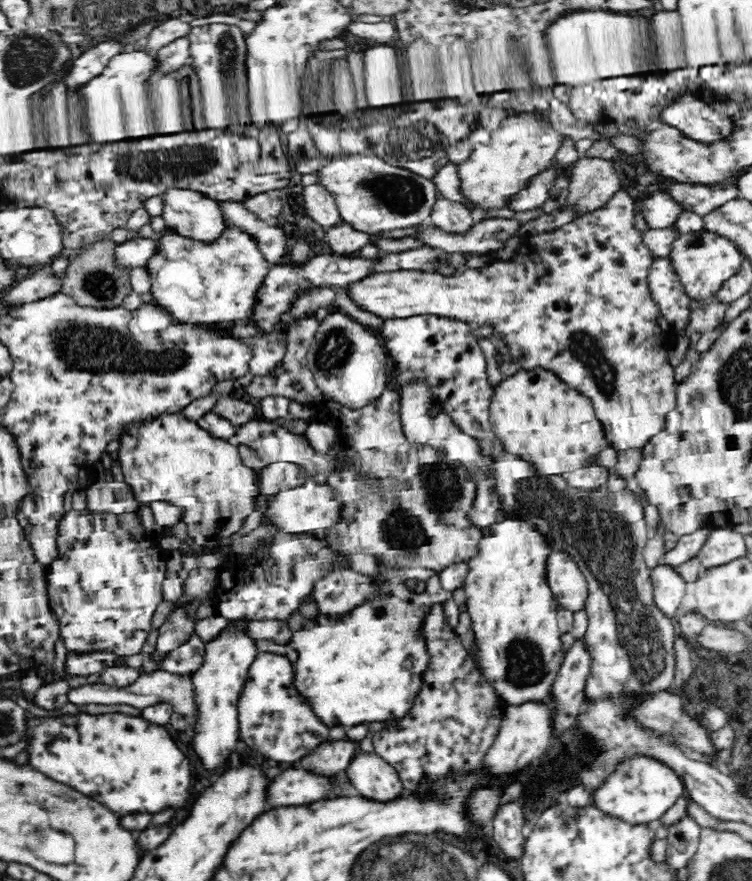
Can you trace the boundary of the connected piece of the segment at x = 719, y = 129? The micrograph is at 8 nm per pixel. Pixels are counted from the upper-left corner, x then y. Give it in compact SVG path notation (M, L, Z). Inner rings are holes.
M684 90L676 94L660 112L658 118L700 142L718 142L732 132L732 118L721 116L704 98Z

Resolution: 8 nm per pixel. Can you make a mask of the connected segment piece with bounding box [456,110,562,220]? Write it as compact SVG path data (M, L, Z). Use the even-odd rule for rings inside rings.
M533 110L524 112L528 114L514 114L504 118L500 127L492 132L485 127L478 128L477 124L467 137L472 143L472 152L466 160L456 165L457 178L459 194L467 204L464 207L476 220L486 219L490 212L507 208L532 176L555 164L562 134L554 130L552 125L538 122Z

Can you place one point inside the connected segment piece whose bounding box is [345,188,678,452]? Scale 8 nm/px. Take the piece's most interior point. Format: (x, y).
(575, 301)

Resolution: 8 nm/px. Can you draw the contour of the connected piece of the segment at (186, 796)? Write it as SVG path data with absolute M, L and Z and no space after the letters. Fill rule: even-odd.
M120 712L60 717L36 717L28 713L28 763L44 768L53 780L64 782L86 796L96 798L116 814L156 814L168 808L184 808L192 798L192 764L159 726Z

